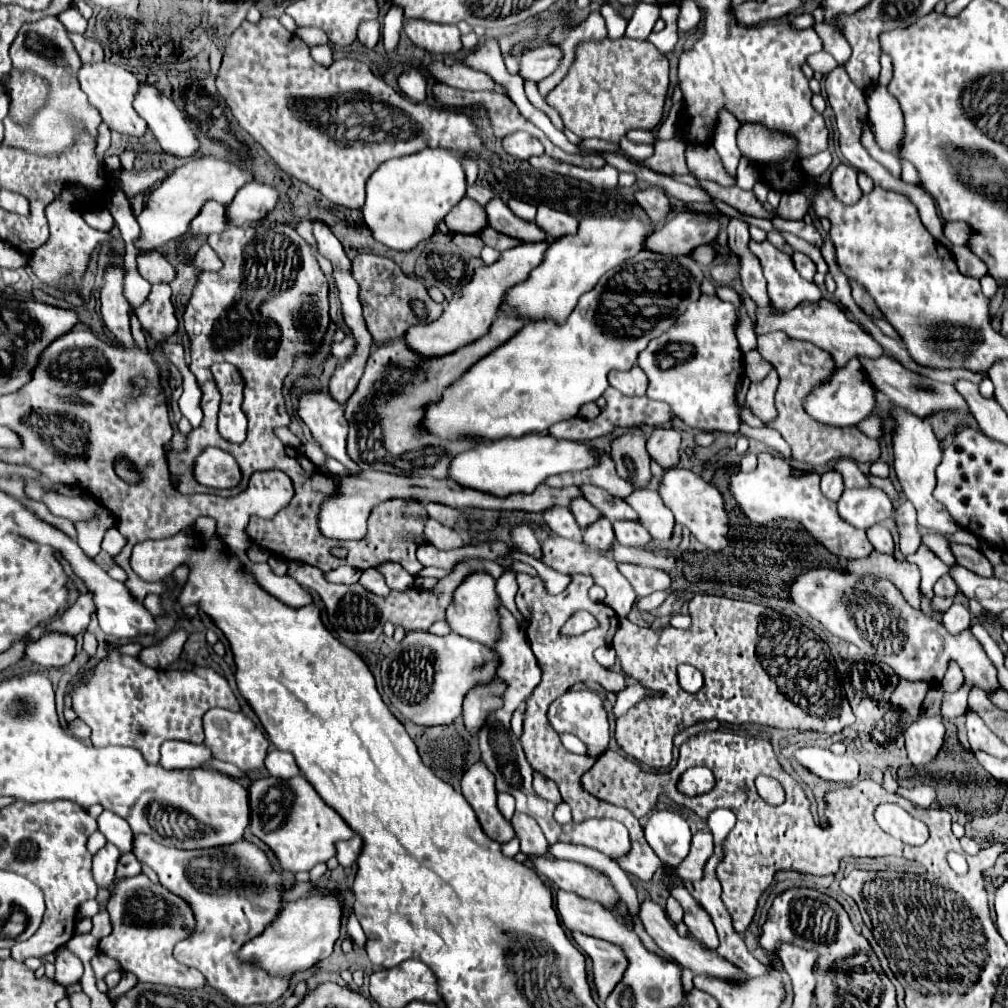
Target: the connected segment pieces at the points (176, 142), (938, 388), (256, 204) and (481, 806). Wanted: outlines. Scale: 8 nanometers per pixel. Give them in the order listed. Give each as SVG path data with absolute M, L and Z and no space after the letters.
M143 84L133 106L137 108L137 114L145 118L165 154L177 158L191 158L197 154L199 140L189 128L183 112L155 86Z
M885 354L879 358L857 356L857 360L861 362L861 368L867 374L867 380L875 388L879 414L887 412L891 406L899 406L899 408L905 408L913 414L919 414L921 418L927 418L929 414L935 414L939 410L965 410L967 408L963 396L953 388L953 384L935 382L929 376L923 376L919 372L911 372L909 368L905 368L903 364L899 364L897 360L893 360Z
M249 182L235 194L233 202L225 206L229 226L245 226L259 222L267 212L275 208L277 190L261 182Z
M483 762L473 764L463 774L461 790L463 790L465 800L475 810L477 820L479 820L483 832L491 840L495 840L499 844L505 844L505 842L517 838L513 824L497 808L495 780L493 780L493 774L485 768Z

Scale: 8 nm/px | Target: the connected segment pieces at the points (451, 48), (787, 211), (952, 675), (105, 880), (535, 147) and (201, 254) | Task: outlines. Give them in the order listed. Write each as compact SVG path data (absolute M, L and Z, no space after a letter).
M413 20L413 24L405 24L405 32L415 46L429 54L457 54L461 50L461 32L457 26L447 24L421 24L421 20Z
M791 192L781 196L781 204L777 208L777 216L783 220L801 220L809 210L809 202L801 192Z
M949 664L949 670L941 686L945 688L945 692L957 692L963 686L963 674L961 674L961 668L957 668L957 664Z
M107 844L103 846L95 856L93 856L93 878L97 882L97 886L109 888L113 876L115 876L115 864L119 860L121 852L117 846Z
M515 132L503 138L503 148L509 156L519 160L527 160L531 156L543 156L543 144L527 132Z
M203 244L195 254L195 268L217 272L217 270L221 270L221 266L223 266L223 262L219 260L219 256L215 254L215 250L209 244Z

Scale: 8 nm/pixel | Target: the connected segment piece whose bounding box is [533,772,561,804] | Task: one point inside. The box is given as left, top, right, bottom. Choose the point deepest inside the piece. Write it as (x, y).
(547, 788)

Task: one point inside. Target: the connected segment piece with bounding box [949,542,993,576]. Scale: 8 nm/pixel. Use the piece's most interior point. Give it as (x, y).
(971, 558)

